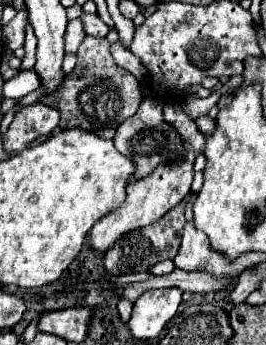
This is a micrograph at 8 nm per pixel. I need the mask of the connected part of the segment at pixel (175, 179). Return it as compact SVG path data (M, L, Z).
M186 143L188 153L186 153L186 163L182 165L162 165L158 167L154 173L150 173L146 179L140 181L132 181L126 189L128 197L124 201L124 205L120 205L116 211L112 211L110 215L102 217L102 221L98 221L88 235L88 245L92 251L96 251L98 255L104 255L110 247L114 247L114 243L126 235L128 231L140 229L144 225L156 223L162 215L166 215L174 205L178 205L188 193L190 193L190 185L192 185L192 165L194 165L194 157L196 153L192 151L192 147Z

